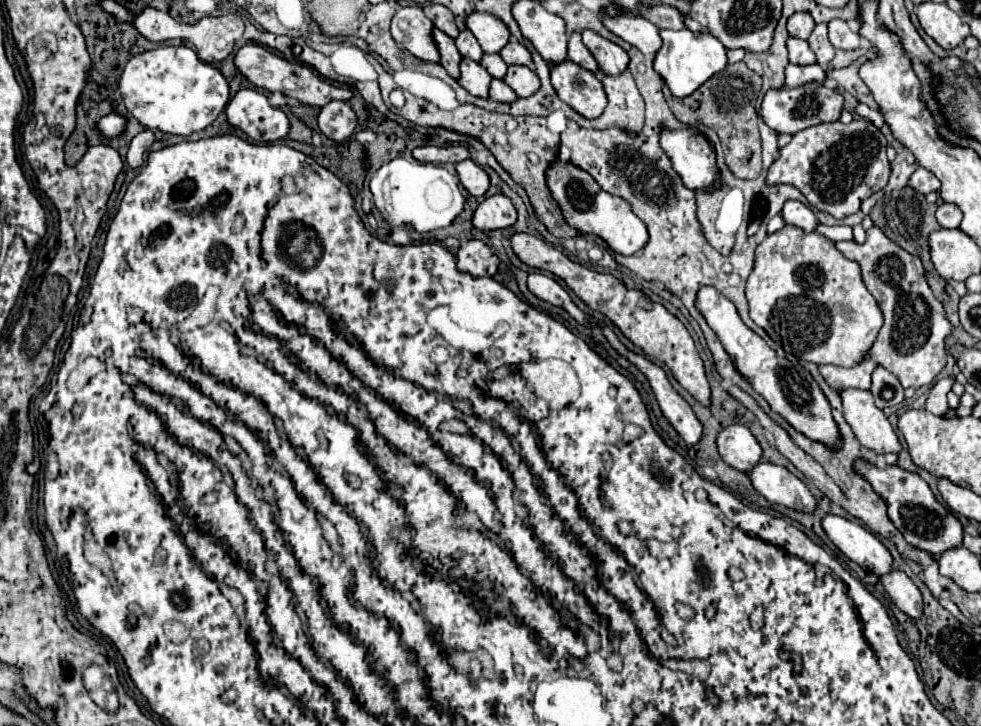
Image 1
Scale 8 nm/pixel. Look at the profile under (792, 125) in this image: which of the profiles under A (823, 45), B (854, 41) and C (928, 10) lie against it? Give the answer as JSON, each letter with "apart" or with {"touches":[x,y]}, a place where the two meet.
{"A":"apart","B":"apart","C":"apart"}

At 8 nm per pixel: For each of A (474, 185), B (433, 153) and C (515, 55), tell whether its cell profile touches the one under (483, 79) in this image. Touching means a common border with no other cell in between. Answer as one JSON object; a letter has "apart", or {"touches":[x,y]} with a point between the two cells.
{"A":"apart","B":"apart","C":"apart"}

